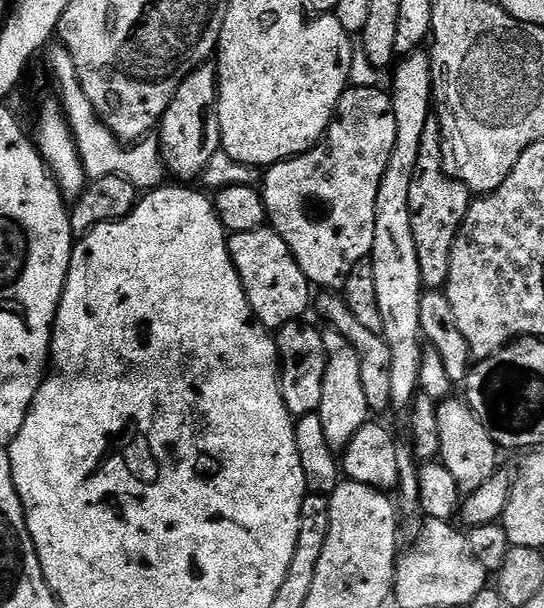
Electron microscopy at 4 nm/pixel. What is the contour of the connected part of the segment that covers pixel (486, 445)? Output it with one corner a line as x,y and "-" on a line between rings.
456,397
443,399
436,408
440,440
438,460
444,465
446,472
450,472
454,480
458,480
461,495
467,496
496,474
501,465
502,450
490,436
490,432
486,432
486,424
482,424
482,420
478,420
476,413
468,407
467,401
463,397

